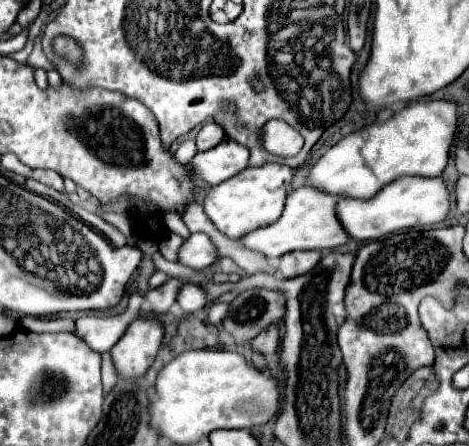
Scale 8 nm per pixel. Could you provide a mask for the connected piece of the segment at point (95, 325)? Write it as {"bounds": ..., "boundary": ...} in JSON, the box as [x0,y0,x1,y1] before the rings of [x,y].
{"bounds":[73,292,143,354],"boundary":[[[135,292],[129,296],[129,306],[121,316],[115,316],[115,318],[101,318],[101,316],[77,318],[73,334],[79,336],[95,352],[99,352],[99,354],[109,352],[111,346],[123,336],[129,322],[137,316],[141,302],[143,302],[143,296],[139,292]]]}

